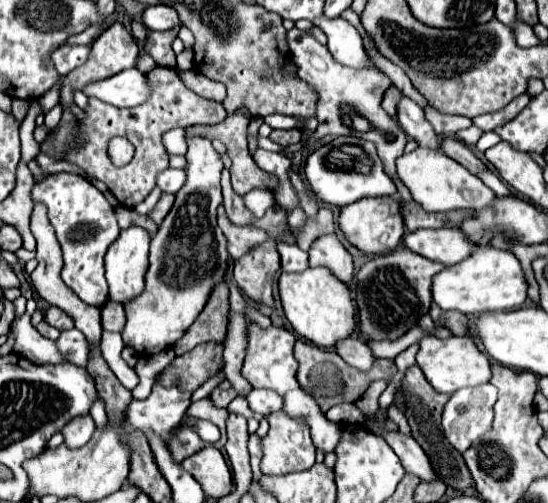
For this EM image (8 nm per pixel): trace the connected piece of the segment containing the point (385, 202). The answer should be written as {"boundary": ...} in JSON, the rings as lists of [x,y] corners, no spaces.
{"boundary":[[[396,197],[360,199],[342,209],[338,223],[344,235],[348,237],[348,241],[364,253],[388,253],[400,245],[400,239],[404,235],[404,221],[402,221],[400,203]]]}

